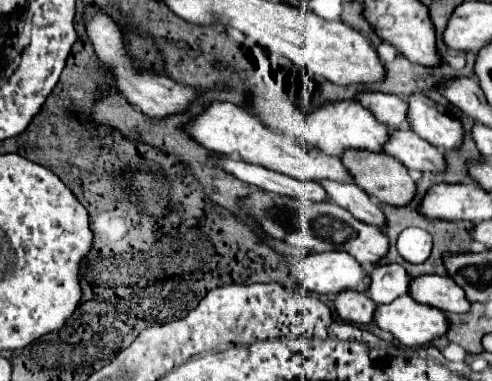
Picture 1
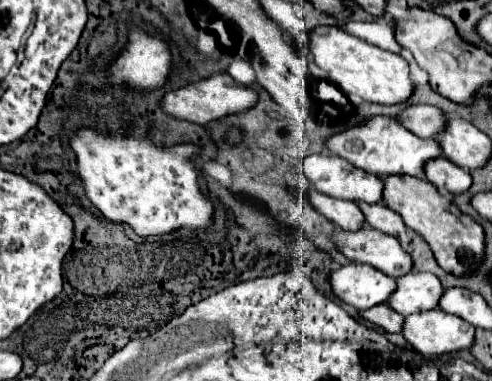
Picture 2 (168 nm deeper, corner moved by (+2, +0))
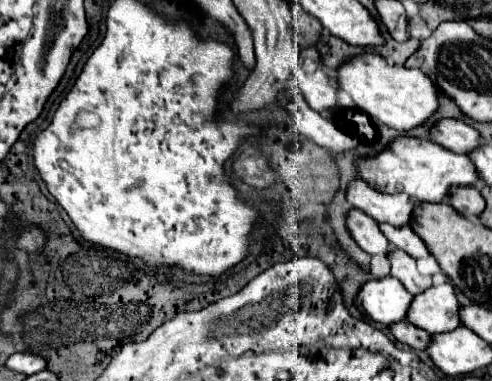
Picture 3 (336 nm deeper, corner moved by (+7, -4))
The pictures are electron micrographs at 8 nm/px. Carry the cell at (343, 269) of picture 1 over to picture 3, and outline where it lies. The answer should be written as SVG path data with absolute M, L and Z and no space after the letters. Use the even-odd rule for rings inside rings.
M387 276L387 278L371 280L363 284L355 304L373 322L391 326L391 324L407 320L411 302L413 302L413 294L409 294L399 280Z

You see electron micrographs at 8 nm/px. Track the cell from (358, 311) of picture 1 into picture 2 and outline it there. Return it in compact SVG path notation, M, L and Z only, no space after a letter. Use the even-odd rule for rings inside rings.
M378 304L378 306L374 306L374 308L360 310L360 316L362 316L366 322L382 328L384 332L400 332L400 330L402 330L402 320L404 320L404 316L400 316L398 312L394 312L394 310L388 308L386 304Z

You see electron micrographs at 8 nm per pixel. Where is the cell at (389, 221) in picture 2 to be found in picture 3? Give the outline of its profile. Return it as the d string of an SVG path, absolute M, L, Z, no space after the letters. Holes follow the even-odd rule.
M381 224L381 232L387 236L387 240L399 248L399 250L405 250L407 254L411 254L413 258L423 258L423 256L429 256L429 248L425 246L425 242L413 232L411 226L405 226L405 228L393 228L389 224Z

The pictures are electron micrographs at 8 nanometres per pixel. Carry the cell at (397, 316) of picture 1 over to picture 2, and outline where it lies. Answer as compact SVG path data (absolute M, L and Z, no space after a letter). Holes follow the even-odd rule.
M436 310L406 316L402 334L416 352L424 356L440 356L444 352L470 348L474 340L474 326L454 314Z

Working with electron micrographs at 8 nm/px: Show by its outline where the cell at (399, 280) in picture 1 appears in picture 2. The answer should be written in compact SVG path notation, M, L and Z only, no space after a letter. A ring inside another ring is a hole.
M410 270L406 276L396 278L396 282L398 288L394 290L394 296L386 300L386 304L402 316L422 310L434 310L444 292L440 280L430 272Z

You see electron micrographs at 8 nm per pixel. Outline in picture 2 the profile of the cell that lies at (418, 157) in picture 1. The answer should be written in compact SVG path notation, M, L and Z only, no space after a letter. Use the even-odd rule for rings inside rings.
M438 156L438 160L432 160L430 164L426 164L426 178L436 188L442 188L450 194L464 192L472 184L470 174L458 168L454 162L450 162L444 156Z

